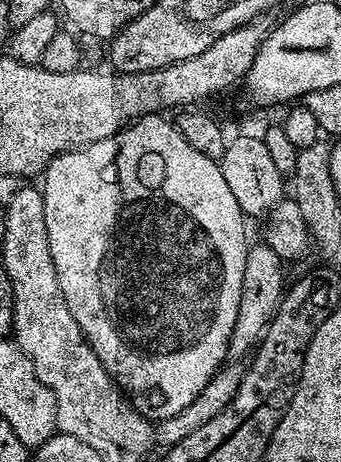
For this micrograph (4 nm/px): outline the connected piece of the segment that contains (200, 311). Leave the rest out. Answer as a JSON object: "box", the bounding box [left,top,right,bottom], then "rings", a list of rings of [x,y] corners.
{"box":[40,115,248,423],"rings":[[[162,115],[140,117],[108,139],[100,139],[83,149],[73,149],[53,157],[44,170],[43,181],[40,181],[44,199],[44,227],[48,227],[48,247],[52,251],[52,263],[56,263],[56,279],[60,279],[60,291],[64,291],[68,311],[72,311],[72,319],[80,323],[80,331],[110,378],[129,397],[136,411],[140,411],[140,415],[147,417],[151,423],[180,415],[180,411],[184,411],[184,407],[188,407],[188,403],[192,403],[192,399],[196,399],[196,395],[200,395],[204,387],[214,380],[227,360],[230,336],[236,327],[236,313],[240,311],[244,259],[248,248],[248,221],[240,203],[236,203],[236,195],[232,195],[228,188],[221,164],[208,159],[208,155],[200,155],[200,151],[196,151],[196,147],[192,147],[192,143],[180,135],[173,120],[165,121],[164,118]]]}

